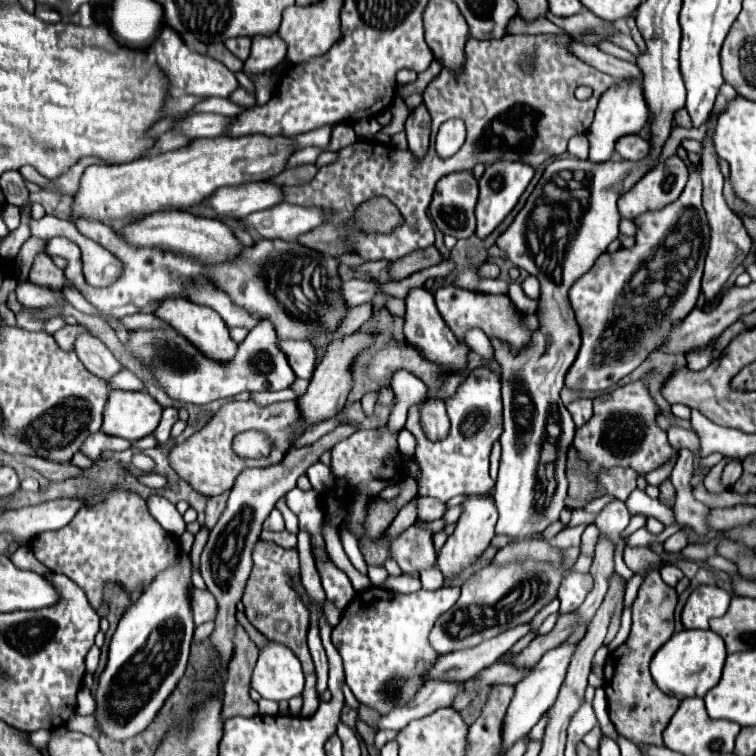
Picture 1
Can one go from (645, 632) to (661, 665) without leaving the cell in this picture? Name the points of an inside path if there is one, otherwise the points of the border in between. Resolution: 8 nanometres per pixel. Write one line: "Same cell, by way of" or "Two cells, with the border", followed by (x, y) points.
Two cells, with the border (674, 633), (670, 640), (654, 654), (649, 669), (656, 686), (664, 694), (675, 696), (681, 701)

